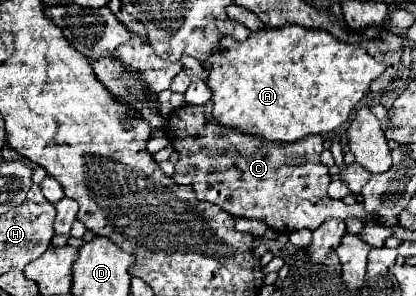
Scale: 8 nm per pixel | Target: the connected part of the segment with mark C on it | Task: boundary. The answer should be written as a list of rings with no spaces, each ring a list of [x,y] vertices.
[[[211,103],[185,105],[175,109],[165,117],[163,131],[171,139],[173,149],[179,153],[173,181],[177,185],[193,185],[199,201],[215,203],[233,217],[259,219],[277,233],[293,233],[297,229],[313,231],[329,217],[347,219],[353,215],[357,219],[363,219],[365,215],[361,203],[359,207],[351,207],[327,195],[327,185],[331,183],[331,177],[327,167],[321,163],[321,151],[323,151],[321,135],[307,135],[307,139],[299,139],[299,143],[265,143],[263,139],[257,139],[253,135],[219,127],[211,115]]]

